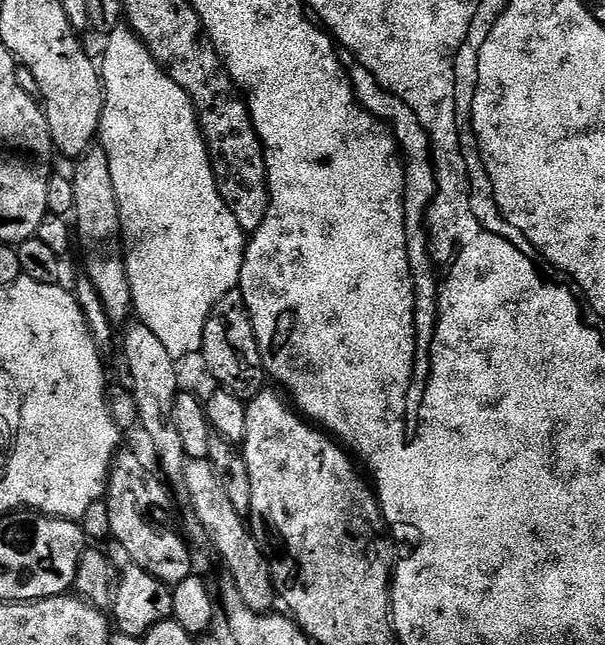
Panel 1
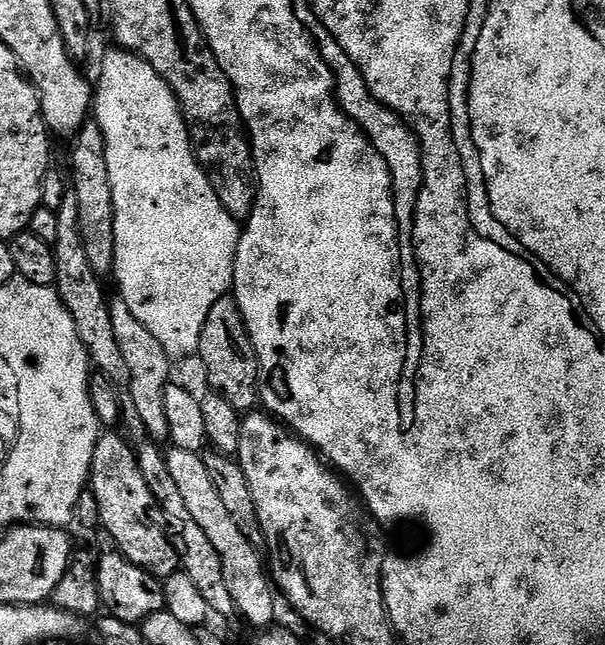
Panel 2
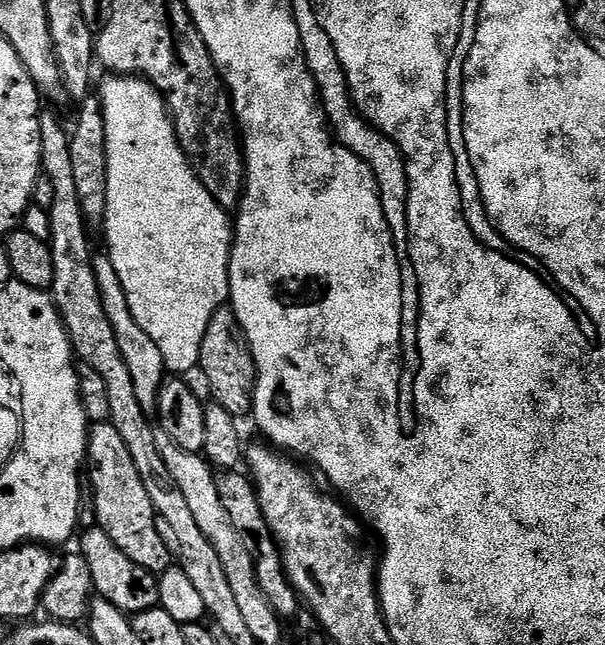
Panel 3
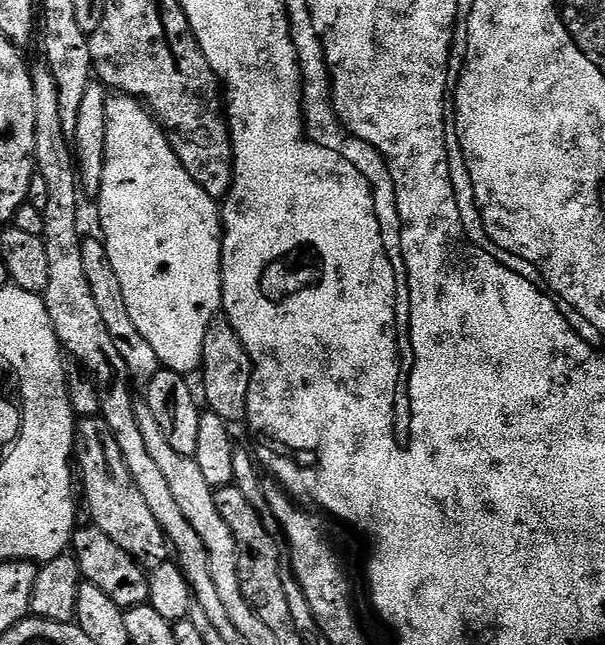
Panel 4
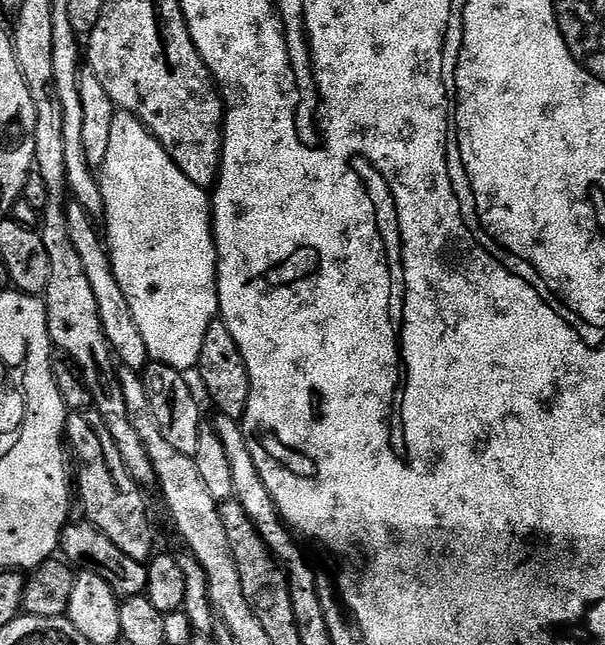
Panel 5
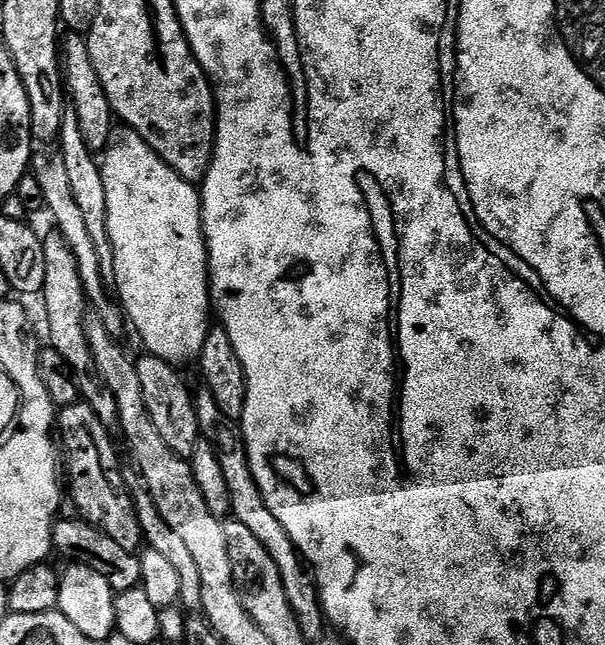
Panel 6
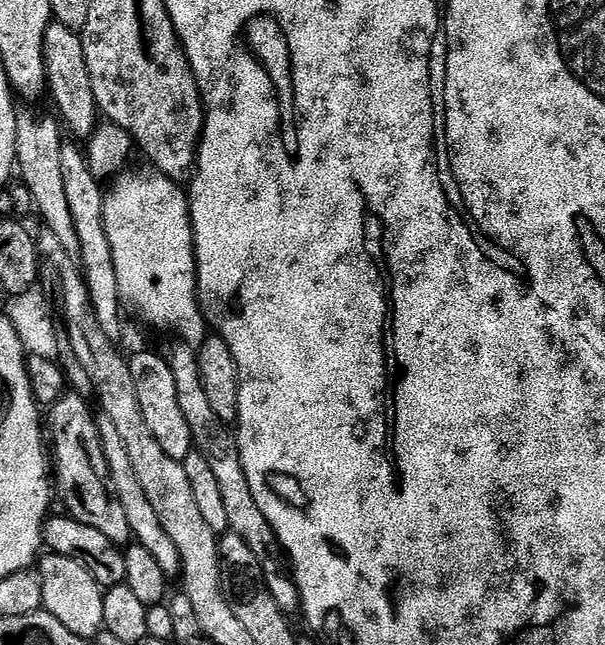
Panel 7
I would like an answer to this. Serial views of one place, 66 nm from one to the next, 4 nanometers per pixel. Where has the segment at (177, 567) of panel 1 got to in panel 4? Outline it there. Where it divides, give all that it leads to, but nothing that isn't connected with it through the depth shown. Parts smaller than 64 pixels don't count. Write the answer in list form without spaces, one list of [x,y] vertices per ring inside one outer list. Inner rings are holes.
[[[101,416],[83,418],[76,425],[76,447],[74,460],[78,465],[78,480],[84,483],[86,510],[92,515],[94,527],[102,530],[110,542],[122,546],[144,569],[151,570],[169,563],[170,545],[164,537],[164,531],[158,526],[154,514],[146,507],[126,462],[122,462],[122,450],[118,450],[118,441],[110,434],[110,426]]]

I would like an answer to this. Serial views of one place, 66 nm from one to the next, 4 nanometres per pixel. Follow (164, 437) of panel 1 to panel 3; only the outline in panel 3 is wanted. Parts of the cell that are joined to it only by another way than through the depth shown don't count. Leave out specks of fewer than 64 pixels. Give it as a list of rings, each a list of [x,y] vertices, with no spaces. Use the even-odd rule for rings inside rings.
[[[96,254],[92,257],[92,265],[94,266],[94,278],[98,282],[98,294],[102,298],[102,310],[106,310],[106,318],[110,318],[110,326],[114,326],[114,338],[118,338],[118,350],[122,350],[126,370],[130,370],[130,378],[134,381],[134,395],[138,397],[138,402],[144,412],[155,413],[160,397],[160,388],[166,379],[162,353],[158,351],[158,345],[146,335],[146,330],[142,330],[142,326],[138,326],[138,322],[134,322],[134,314],[130,314],[130,302],[126,302],[126,289],[123,288],[118,273],[114,271],[114,262],[110,262],[107,254]]]

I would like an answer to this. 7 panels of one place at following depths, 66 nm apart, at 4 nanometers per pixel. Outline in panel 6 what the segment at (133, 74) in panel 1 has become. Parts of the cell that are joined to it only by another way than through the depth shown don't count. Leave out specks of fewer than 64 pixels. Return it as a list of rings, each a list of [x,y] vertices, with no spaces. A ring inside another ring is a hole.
[[[125,131],[125,136],[113,143],[107,149],[104,156],[104,164],[99,165],[102,186],[106,190],[106,226],[108,227],[108,237],[112,247],[112,274],[111,279],[116,280],[116,292],[122,311],[127,323],[136,327],[136,332],[140,335],[140,340],[144,343],[143,351],[150,356],[157,356],[173,366],[181,366],[187,360],[195,361],[199,357],[202,346],[206,342],[206,334],[210,327],[210,293],[208,290],[208,247],[204,241],[204,223],[200,217],[200,193],[197,185],[191,180],[184,180],[175,170],[160,157],[137,132]]]

